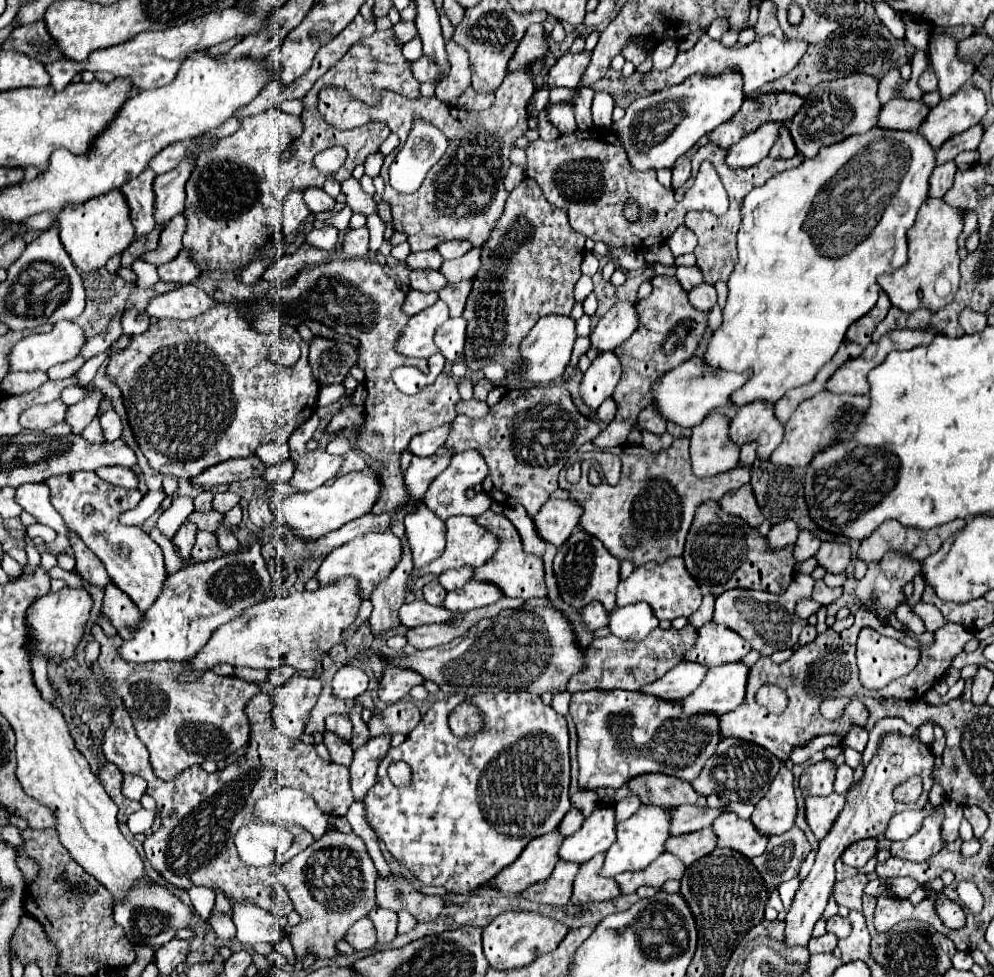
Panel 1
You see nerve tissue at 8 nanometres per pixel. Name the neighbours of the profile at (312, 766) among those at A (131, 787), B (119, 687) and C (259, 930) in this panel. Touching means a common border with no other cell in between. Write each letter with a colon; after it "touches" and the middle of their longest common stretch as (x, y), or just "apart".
A: touches (140, 776)
B: touches (148, 751)
C: touches (256, 905)

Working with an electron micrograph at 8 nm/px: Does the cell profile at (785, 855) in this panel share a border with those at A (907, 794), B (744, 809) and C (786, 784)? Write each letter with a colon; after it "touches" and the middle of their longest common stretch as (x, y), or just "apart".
A: apart
B: apart
C: touches (783, 832)

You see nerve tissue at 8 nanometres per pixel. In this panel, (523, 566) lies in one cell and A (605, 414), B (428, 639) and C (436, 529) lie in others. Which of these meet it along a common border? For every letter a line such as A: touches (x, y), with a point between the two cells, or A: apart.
A: apart
B: touches (517, 597)
C: apart

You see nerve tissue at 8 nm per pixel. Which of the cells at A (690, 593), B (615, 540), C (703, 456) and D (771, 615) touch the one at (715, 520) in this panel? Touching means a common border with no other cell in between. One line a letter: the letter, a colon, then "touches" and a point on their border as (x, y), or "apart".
A: touches (692, 576)
B: touches (693, 520)
C: apart
D: touches (756, 589)

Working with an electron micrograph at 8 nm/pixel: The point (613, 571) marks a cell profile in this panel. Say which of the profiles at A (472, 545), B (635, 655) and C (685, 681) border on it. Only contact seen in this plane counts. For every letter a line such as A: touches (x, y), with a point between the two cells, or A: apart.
A: apart
B: apart
C: apart

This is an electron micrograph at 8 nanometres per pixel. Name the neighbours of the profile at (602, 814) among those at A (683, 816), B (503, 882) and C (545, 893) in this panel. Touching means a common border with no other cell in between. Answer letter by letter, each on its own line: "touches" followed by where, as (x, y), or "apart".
A: apart
B: touches (559, 849)
C: touches (571, 862)

